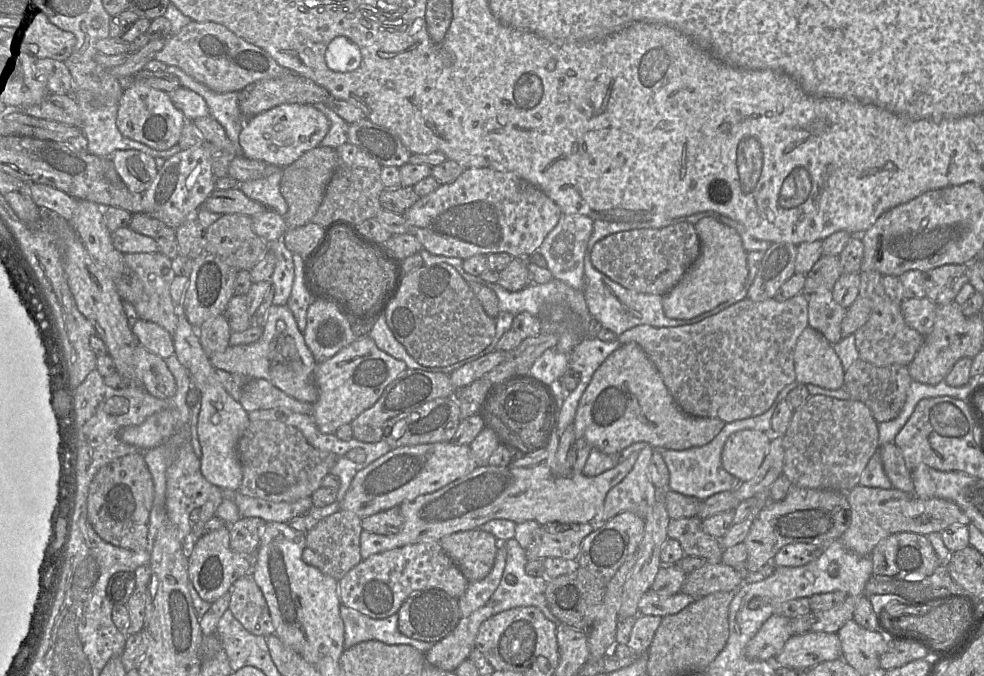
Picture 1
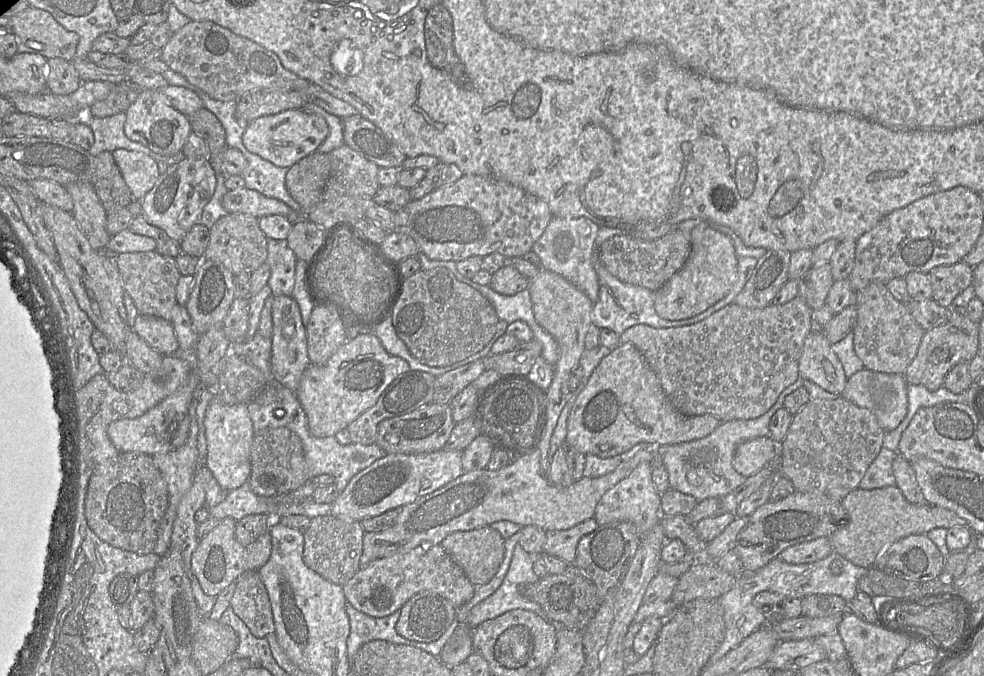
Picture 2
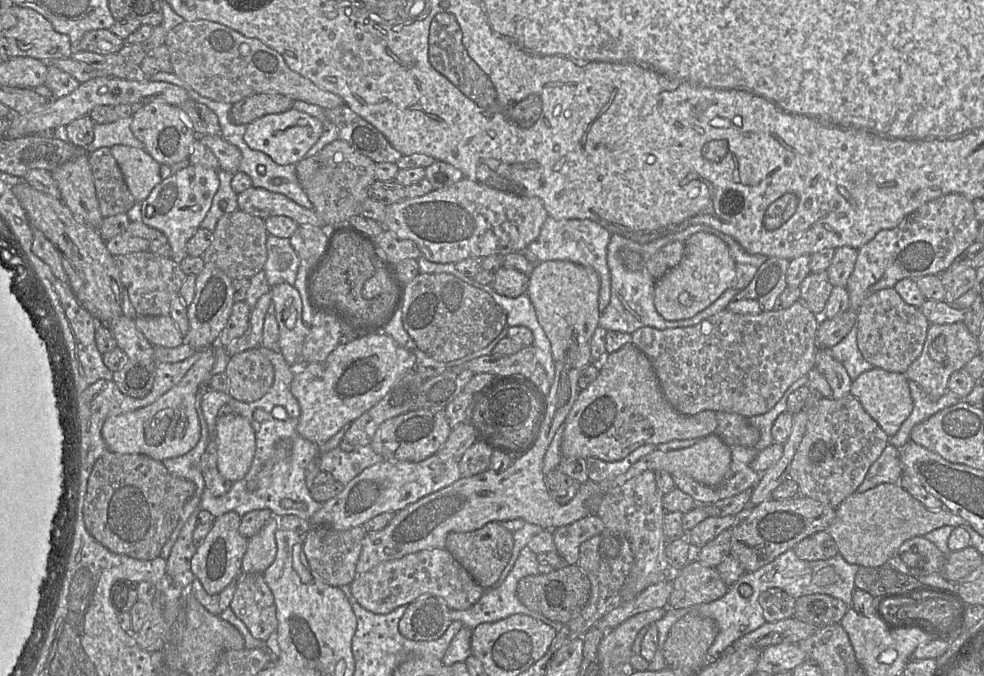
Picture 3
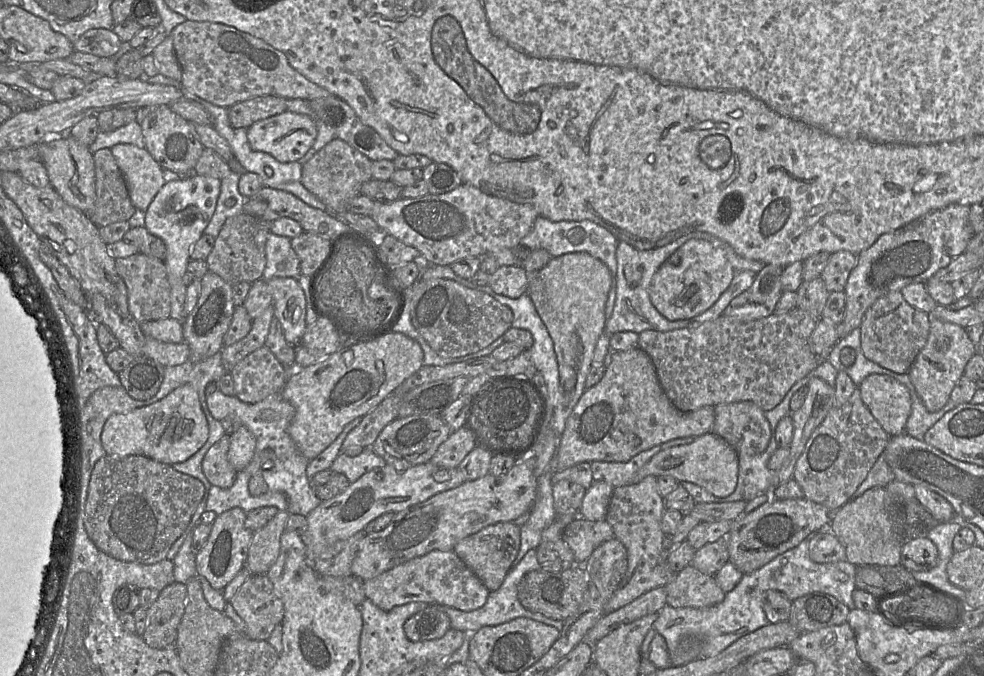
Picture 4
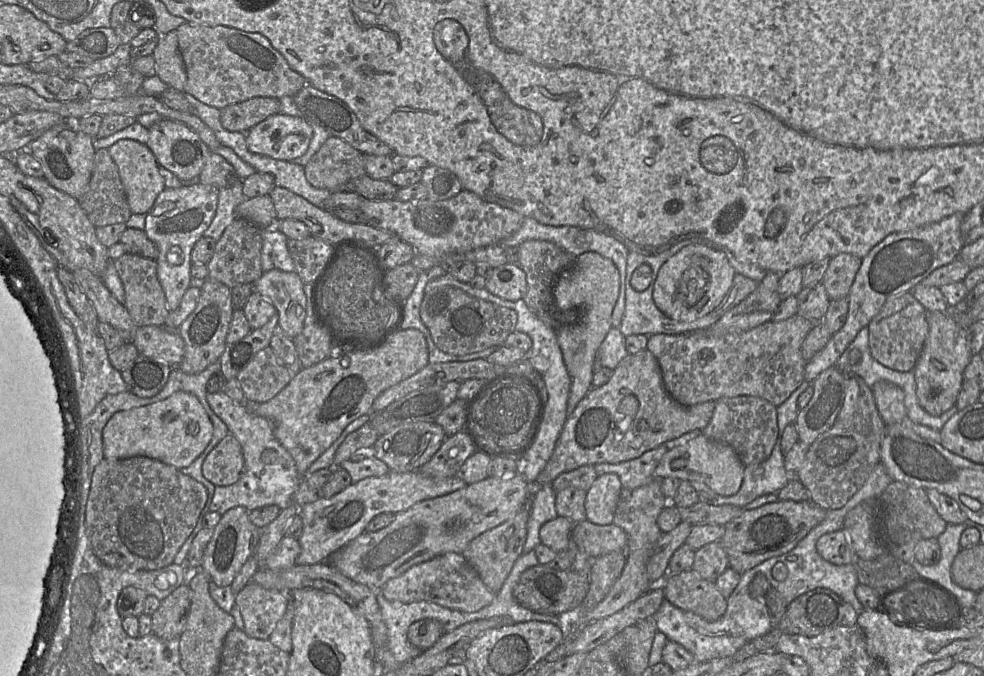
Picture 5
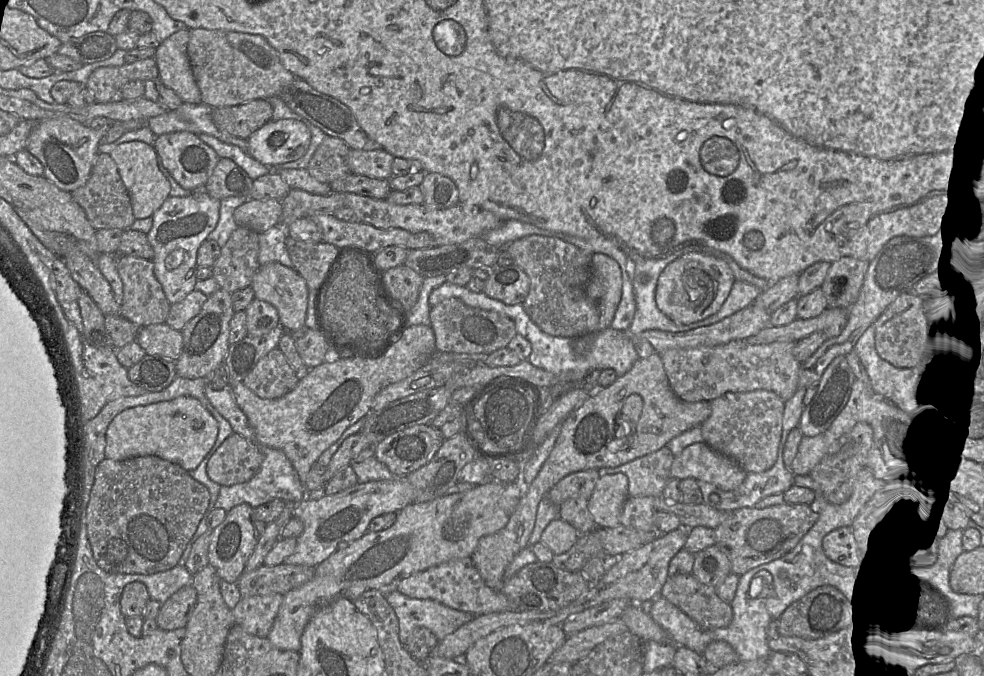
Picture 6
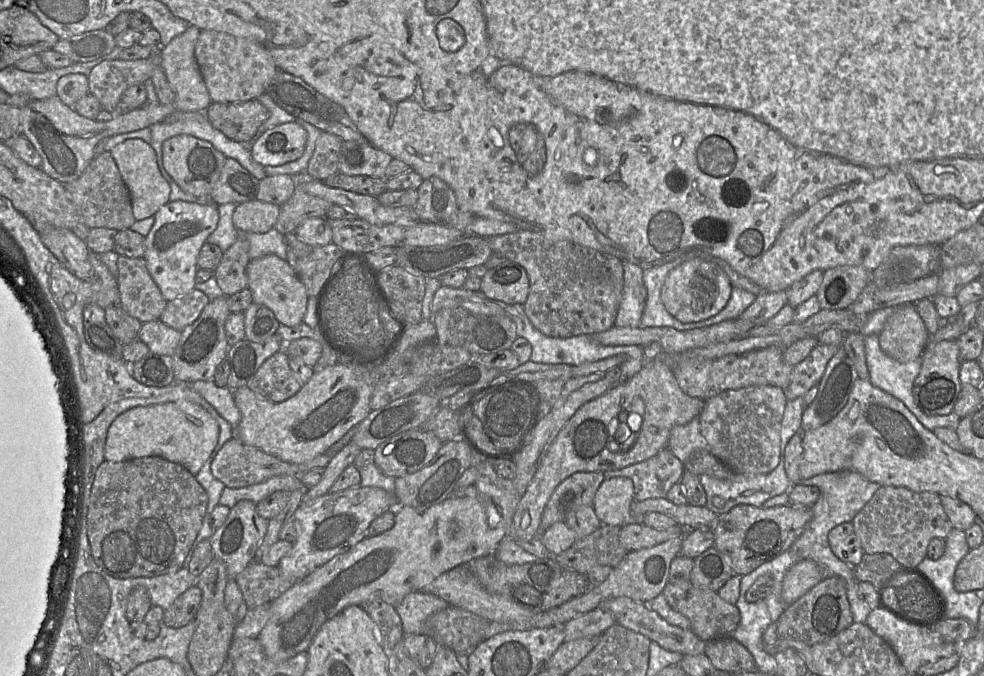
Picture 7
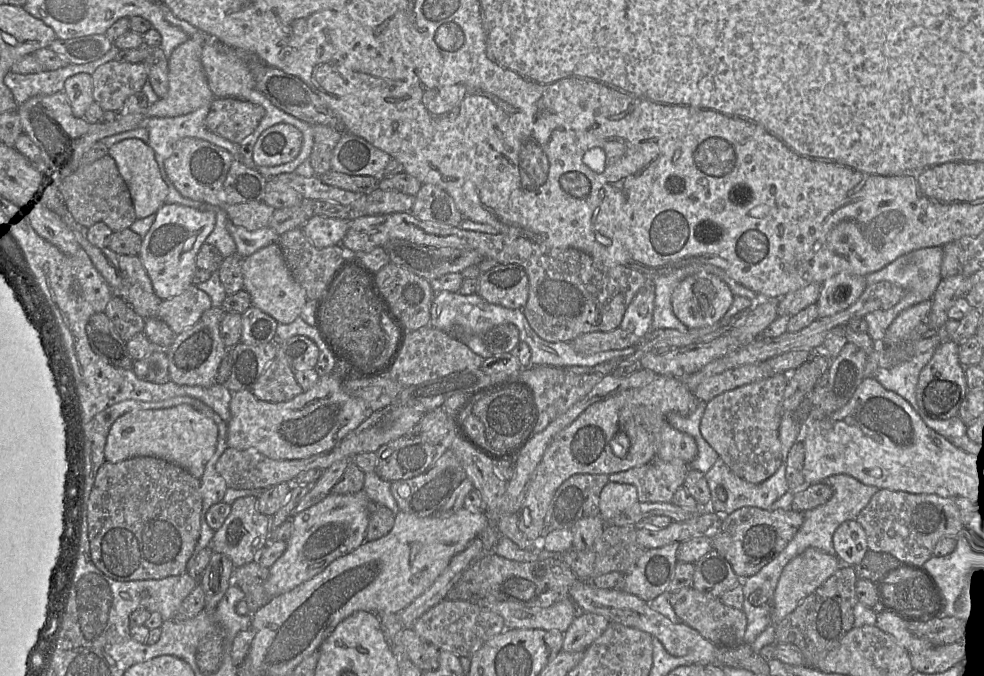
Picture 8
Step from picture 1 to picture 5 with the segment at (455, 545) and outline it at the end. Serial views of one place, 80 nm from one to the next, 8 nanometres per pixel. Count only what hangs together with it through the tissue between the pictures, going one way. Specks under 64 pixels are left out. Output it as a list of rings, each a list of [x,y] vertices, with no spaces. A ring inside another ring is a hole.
[[[523,505],[512,518],[474,538],[462,553],[486,587],[494,594],[500,591],[514,563],[522,555],[529,515],[530,509]]]

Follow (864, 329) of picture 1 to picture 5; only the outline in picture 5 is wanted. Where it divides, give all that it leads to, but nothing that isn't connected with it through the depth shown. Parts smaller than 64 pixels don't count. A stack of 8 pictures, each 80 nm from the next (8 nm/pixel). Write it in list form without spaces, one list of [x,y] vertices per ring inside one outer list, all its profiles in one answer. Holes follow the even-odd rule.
[[[910,291],[889,297],[868,324],[869,348],[879,363],[892,370],[914,369],[929,332],[927,310]]]

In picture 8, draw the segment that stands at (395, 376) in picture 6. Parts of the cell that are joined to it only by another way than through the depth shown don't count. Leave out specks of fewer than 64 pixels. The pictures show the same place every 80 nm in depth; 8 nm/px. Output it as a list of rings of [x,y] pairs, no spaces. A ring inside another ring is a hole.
[[[333,373],[321,376],[316,384],[289,401],[271,403],[260,400],[251,390],[233,392],[230,401],[231,418],[227,423],[227,445],[237,450],[257,451],[273,460],[305,459],[328,452],[369,415],[365,403],[344,392],[343,379]]]

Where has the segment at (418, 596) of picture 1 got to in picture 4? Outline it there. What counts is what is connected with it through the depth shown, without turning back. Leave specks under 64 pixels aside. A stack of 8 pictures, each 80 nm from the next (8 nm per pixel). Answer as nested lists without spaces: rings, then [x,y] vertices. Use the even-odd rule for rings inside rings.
[[[428,604],[404,623],[404,632],[411,641],[438,639],[450,628],[450,618],[439,604]]]

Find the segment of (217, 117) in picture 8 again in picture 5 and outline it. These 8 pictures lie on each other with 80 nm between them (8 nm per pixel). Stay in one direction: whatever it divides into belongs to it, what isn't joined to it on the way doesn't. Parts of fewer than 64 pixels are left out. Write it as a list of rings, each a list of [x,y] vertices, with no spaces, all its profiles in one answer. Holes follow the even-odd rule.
[[[253,97],[221,109],[220,121],[223,128],[230,132],[247,133],[255,125],[277,113],[280,113],[277,98]]]

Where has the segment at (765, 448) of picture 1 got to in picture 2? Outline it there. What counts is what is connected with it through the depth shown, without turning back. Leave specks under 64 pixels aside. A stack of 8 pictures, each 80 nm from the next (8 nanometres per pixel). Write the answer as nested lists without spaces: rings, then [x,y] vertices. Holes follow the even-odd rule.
[[[771,436],[758,437],[737,446],[732,464],[739,474],[748,478],[759,473],[777,456],[781,460],[781,443]]]

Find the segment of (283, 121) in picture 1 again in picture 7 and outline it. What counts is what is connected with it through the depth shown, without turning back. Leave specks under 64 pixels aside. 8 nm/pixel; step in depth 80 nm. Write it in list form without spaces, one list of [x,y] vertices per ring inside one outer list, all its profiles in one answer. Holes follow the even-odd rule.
[[[297,123],[276,125],[253,142],[250,153],[253,160],[263,166],[279,166],[302,156],[307,136],[307,131]]]

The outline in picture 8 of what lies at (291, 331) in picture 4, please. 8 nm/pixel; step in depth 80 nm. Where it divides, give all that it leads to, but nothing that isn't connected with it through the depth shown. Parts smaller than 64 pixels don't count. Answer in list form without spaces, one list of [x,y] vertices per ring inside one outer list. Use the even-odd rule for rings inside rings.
[[[272,243],[245,257],[242,277],[243,289],[249,293],[252,306],[270,315],[278,323],[291,324],[301,315],[308,299],[303,287],[287,268],[278,243]]]

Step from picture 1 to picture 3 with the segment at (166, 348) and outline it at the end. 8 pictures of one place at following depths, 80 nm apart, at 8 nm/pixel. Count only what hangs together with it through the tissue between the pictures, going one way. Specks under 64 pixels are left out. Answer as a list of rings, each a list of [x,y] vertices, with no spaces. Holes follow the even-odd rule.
[[[170,315],[136,316],[134,320],[137,328],[153,346],[174,348],[184,343],[184,336]]]

